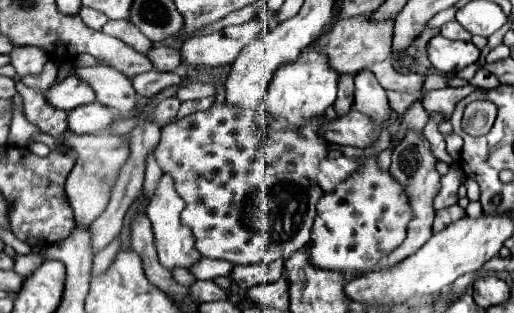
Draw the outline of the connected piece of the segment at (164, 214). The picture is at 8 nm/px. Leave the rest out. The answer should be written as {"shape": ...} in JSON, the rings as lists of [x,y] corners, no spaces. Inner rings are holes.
{"shape":[[[162,174],[160,182],[156,186],[156,192],[154,192],[154,196],[146,208],[146,216],[150,218],[152,228],[154,228],[154,244],[158,250],[160,264],[168,270],[174,266],[190,268],[196,260],[200,260],[200,252],[194,246],[194,234],[190,232],[190,228],[182,226],[182,222],[180,222],[182,210],[184,210],[184,202],[180,200],[180,196],[174,190],[174,180],[168,174]]]}

